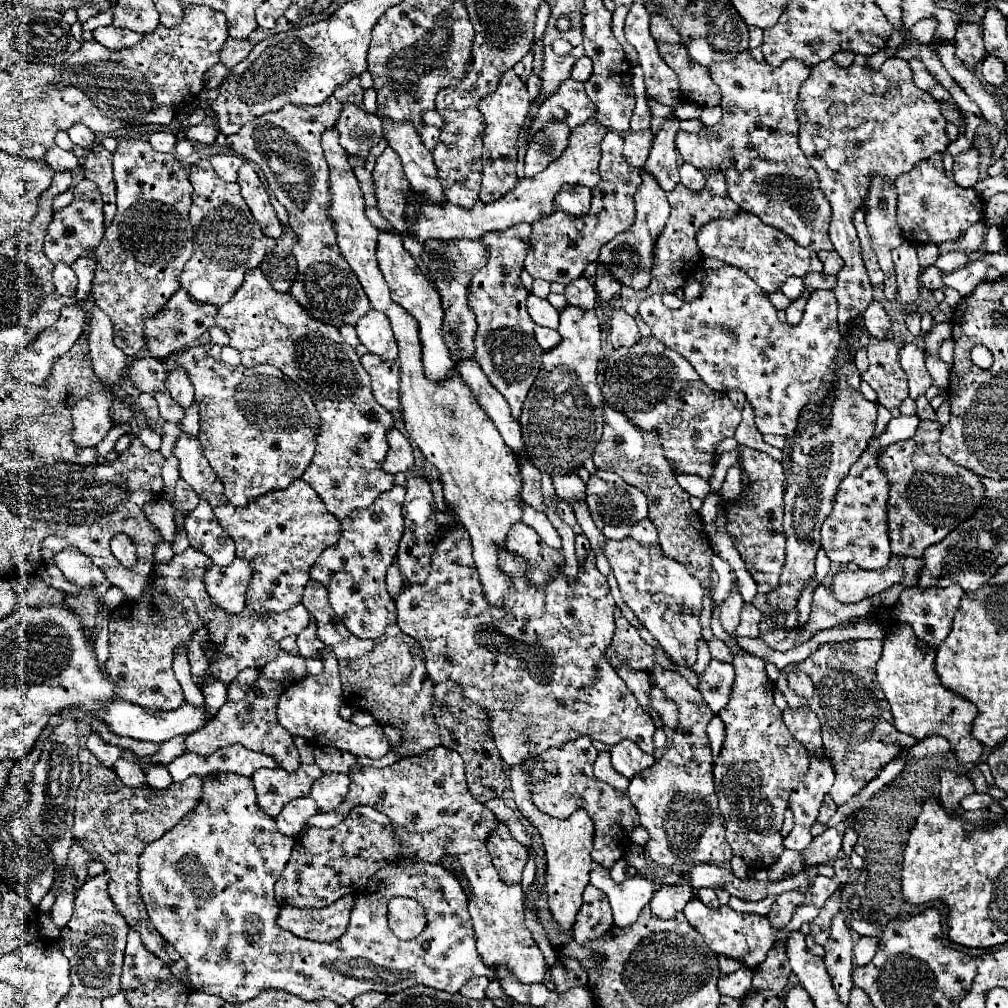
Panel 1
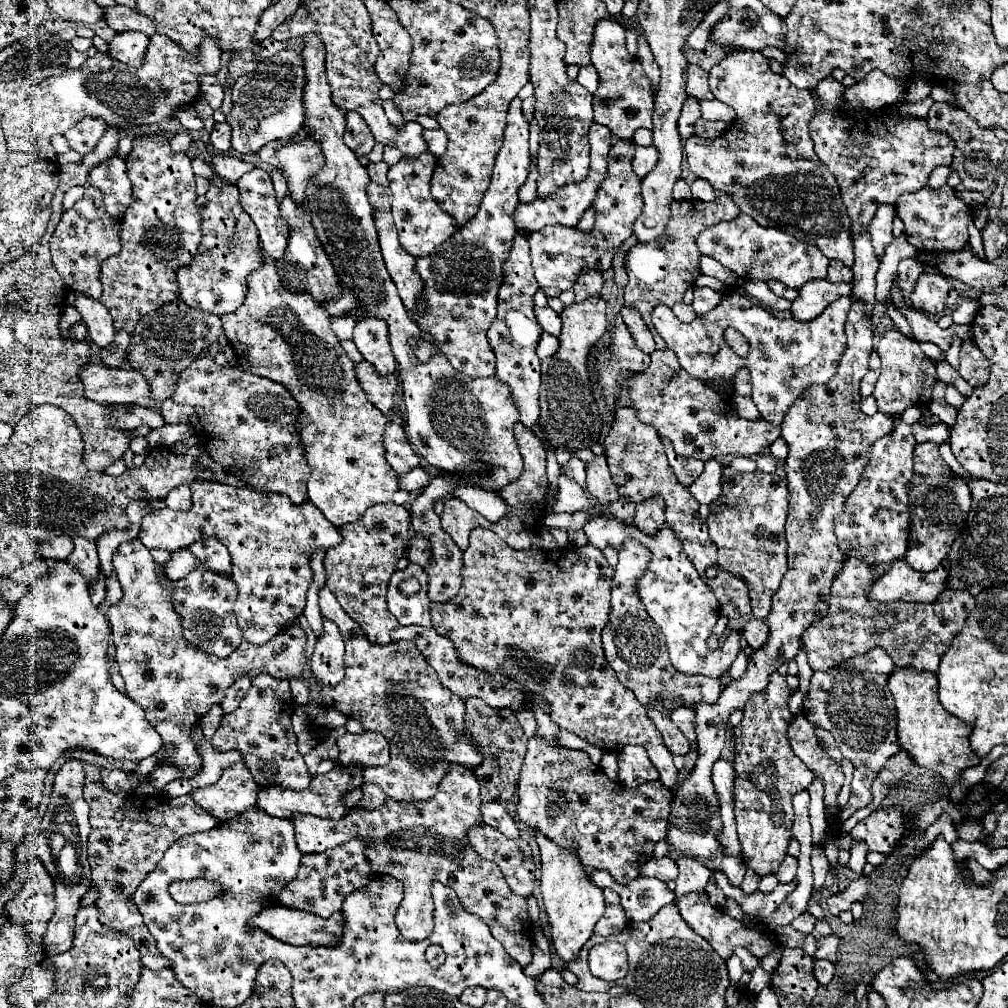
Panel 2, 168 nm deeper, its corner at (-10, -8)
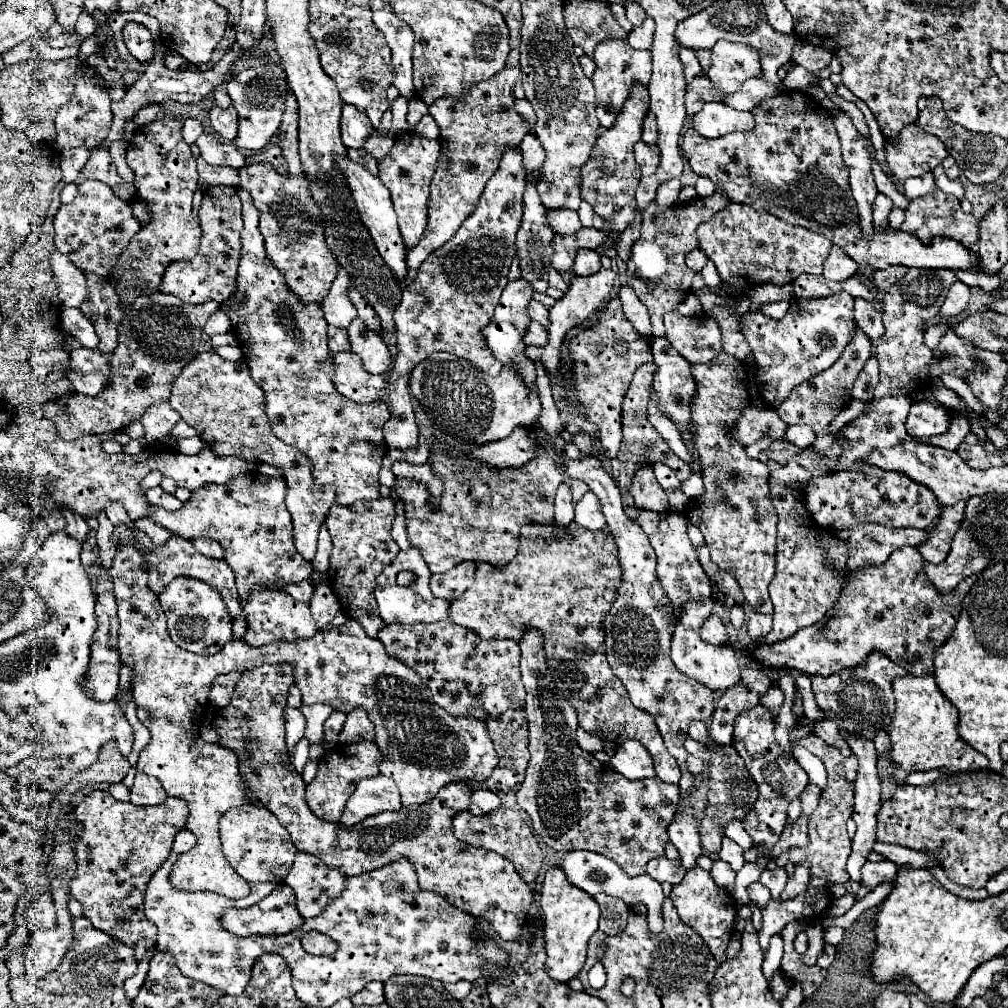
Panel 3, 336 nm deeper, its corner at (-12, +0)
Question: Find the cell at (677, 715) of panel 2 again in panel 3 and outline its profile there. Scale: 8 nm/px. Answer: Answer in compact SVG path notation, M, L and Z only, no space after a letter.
M692 722L688 734L690 734L690 738L694 738L694 740L700 742L700 744L706 744L706 742L710 740L710 736L708 736L708 728L706 728L706 722Z

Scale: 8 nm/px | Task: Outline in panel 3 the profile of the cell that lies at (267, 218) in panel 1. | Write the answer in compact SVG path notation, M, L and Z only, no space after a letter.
M252 164L240 168L240 186L250 192L260 210L260 234L264 236L266 256L284 274L288 288L302 304L322 302L338 272L338 260L326 246L320 206L310 198L308 176L278 174L270 164Z

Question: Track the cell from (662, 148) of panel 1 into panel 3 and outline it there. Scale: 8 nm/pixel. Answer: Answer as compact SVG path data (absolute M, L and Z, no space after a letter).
M700 74L686 86L686 112L694 116L706 102L720 102L722 98L726 98L726 94L722 94L706 74Z

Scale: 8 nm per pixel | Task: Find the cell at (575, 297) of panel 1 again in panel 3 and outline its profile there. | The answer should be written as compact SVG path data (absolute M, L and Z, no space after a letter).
M588 248L578 250L576 260L574 260L574 274L588 276L598 270L600 270L600 254L596 250L588 250Z

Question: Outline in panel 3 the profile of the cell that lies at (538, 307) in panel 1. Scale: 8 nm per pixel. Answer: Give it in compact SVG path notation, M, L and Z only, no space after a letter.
M532 300L532 302L530 302L530 306L526 308L526 312L528 312L528 318L530 318L530 320L540 322L542 326L548 326L548 308L546 308L546 306L542 306L540 302Z

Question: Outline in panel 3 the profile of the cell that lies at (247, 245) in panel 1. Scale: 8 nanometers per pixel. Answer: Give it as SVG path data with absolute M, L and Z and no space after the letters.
M210 186L204 190L204 200L200 206L200 228L202 242L194 260L172 262L162 276L162 294L174 294L186 304L204 304L214 300L222 304L236 290L236 274L240 260L240 198L234 186Z

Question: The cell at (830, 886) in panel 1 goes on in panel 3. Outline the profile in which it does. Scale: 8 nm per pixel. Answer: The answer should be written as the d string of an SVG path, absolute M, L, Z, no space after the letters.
M882 860L882 862L866 862L862 868L862 884L864 886L878 886L882 882L894 882L896 880L896 872L898 866L890 860Z

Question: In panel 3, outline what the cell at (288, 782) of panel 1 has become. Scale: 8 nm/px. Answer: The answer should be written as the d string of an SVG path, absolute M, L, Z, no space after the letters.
M356 742L356 748L352 746L336 746L332 752L324 752L318 760L318 772L316 778L306 786L306 802L314 816L324 818L326 822L338 822L344 810L346 800L354 792L356 784L362 778L378 776L378 764L382 762L382 752L374 742Z

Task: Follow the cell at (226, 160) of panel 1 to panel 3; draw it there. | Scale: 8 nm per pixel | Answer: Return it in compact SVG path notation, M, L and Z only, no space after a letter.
M200 134L196 146L200 148L200 156L212 166L242 168L246 164L246 156L234 144L220 144L212 134Z

